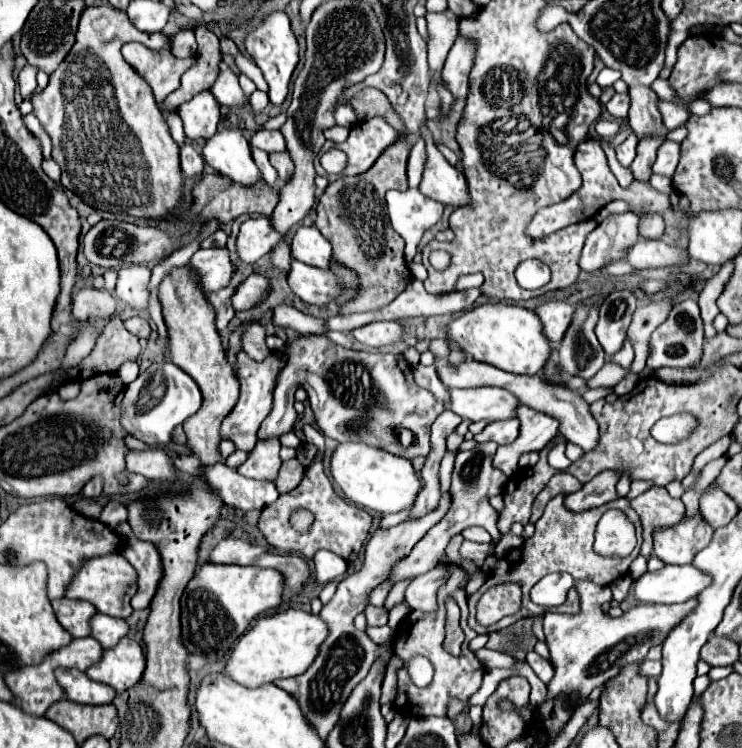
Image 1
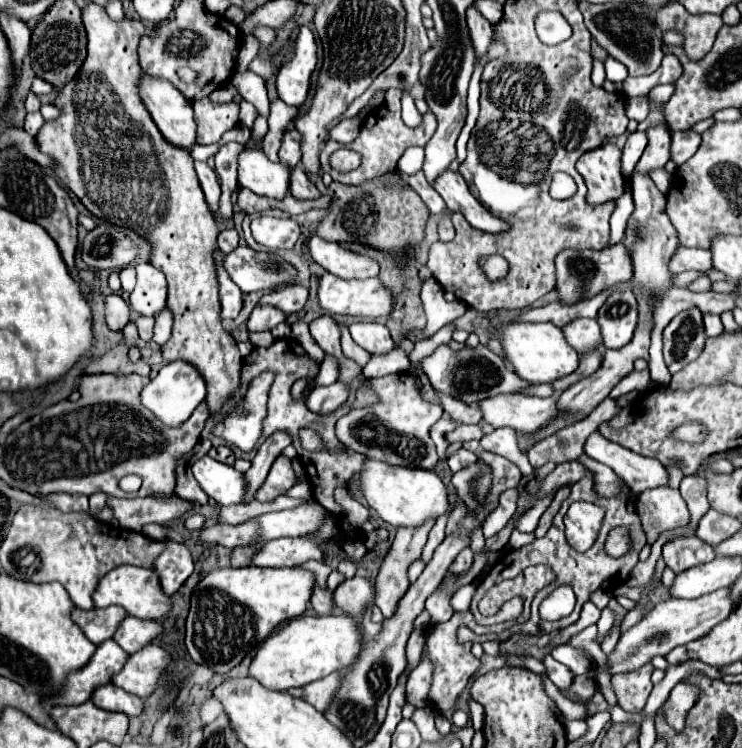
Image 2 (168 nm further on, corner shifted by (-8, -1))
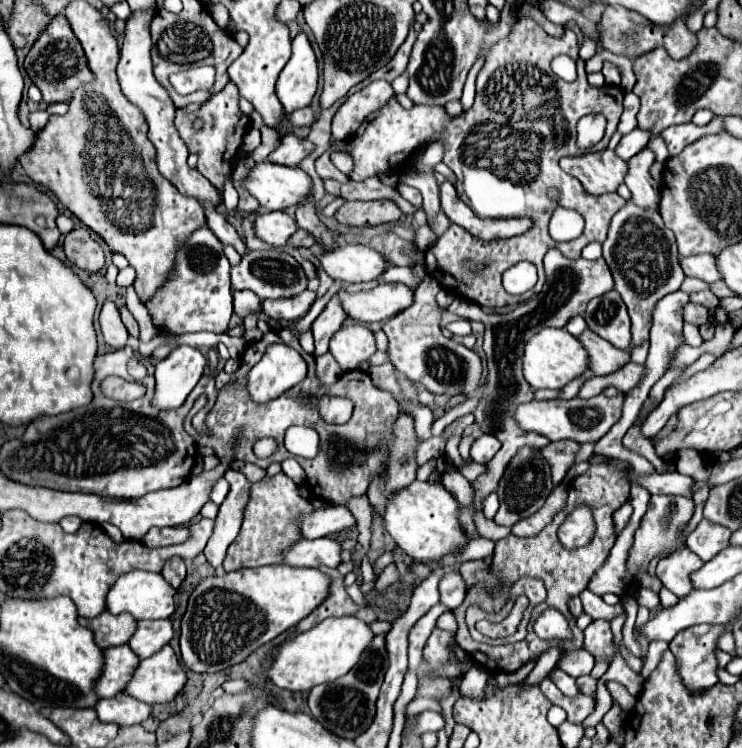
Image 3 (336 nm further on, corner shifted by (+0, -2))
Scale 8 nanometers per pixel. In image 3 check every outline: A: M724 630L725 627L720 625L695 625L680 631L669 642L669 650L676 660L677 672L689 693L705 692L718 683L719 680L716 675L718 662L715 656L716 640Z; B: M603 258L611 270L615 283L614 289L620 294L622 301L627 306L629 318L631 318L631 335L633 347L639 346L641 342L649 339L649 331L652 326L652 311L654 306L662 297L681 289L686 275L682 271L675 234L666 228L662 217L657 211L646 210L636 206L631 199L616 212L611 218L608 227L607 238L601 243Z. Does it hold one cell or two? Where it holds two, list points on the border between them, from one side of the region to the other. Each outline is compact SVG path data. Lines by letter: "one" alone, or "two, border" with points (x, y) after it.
A: one
B: one

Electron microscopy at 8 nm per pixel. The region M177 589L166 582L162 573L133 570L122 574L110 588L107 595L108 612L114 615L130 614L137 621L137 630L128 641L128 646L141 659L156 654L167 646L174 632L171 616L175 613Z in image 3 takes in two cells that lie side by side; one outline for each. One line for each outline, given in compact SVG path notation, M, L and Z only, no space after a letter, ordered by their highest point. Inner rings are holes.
M133 570L122 574L112 585L107 595L107 609L114 615L130 614L136 621L171 619L178 591L166 582L162 573Z
M171 619L137 621L137 630L128 646L141 659L156 654L172 640L174 632Z

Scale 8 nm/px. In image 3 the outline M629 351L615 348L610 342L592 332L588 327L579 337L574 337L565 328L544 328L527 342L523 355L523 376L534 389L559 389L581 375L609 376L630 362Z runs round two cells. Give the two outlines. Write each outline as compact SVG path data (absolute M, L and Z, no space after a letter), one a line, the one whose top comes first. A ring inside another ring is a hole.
M544 328L527 342L523 355L523 376L534 389L559 389L581 375L590 374L586 348L565 328Z
M588 327L578 340L589 354L590 374L593 376L609 376L631 361L629 351L615 348Z

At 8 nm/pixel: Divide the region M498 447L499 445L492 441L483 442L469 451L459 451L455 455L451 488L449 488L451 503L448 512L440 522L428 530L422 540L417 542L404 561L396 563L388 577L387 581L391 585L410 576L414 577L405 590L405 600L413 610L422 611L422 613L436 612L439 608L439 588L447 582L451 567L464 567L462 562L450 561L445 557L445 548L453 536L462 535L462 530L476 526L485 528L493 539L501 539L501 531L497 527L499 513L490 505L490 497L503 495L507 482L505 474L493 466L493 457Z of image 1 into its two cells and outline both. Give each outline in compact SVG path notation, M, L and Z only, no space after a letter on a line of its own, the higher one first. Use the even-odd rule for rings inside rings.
M490 442L478 443L476 447L469 451L459 451L455 455L455 464L451 474L451 488L449 493L451 503L445 516L434 525L428 533L419 540L412 548L409 556L404 561L396 563L387 581L391 585L396 582L415 577L425 572L430 572L440 561L445 559L445 548L451 538L458 534L462 535L462 530L472 526L485 528L492 535L493 539L501 539L501 531L497 527L499 513L490 505L490 497L503 495L507 477L501 470L494 468L493 457L499 447L498 444Z
M447 558L430 572L415 576L406 588L405 600L413 610L434 613L439 608L439 588L447 582L451 567L464 567L462 562Z

